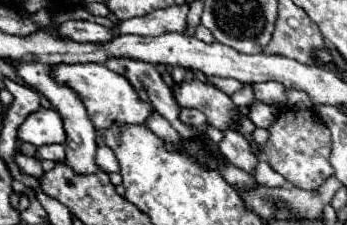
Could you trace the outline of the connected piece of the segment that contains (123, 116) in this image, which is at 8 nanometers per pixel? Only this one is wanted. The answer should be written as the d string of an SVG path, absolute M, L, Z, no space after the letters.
M59 64L53 68L53 76L79 94L97 132L103 132L113 122L145 124L155 112L155 106L149 100L141 100L125 76L115 76L115 72L107 70L103 64Z

